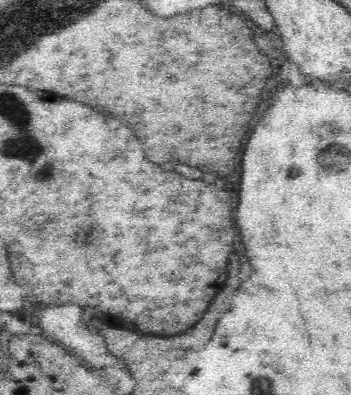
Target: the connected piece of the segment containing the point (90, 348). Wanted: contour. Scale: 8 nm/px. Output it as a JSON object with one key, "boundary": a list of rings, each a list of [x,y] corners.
{"boundary":[[[41,305],[43,316],[39,319],[39,329],[42,334],[45,334],[51,341],[59,343],[66,349],[69,349],[70,353],[76,356],[85,364],[98,369],[102,372],[104,367],[116,367],[116,369],[128,370],[129,367],[125,364],[125,361],[117,355],[112,355],[107,348],[105,337],[101,332],[96,331],[94,327],[86,325],[86,322],[82,321],[82,309],[78,305],[64,305],[64,307],[54,307],[54,305]]]}

